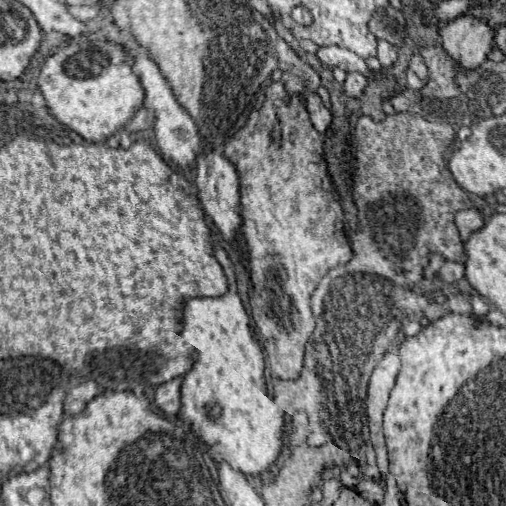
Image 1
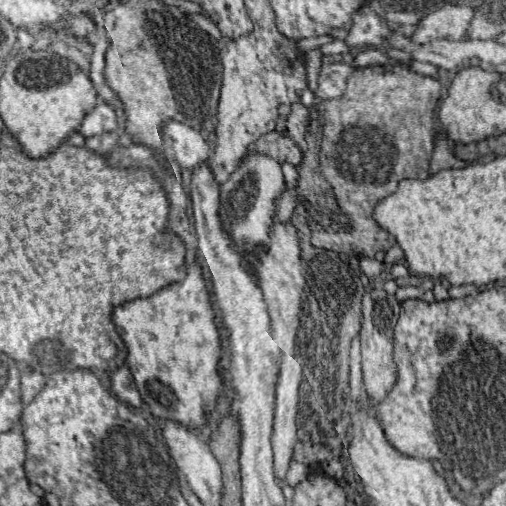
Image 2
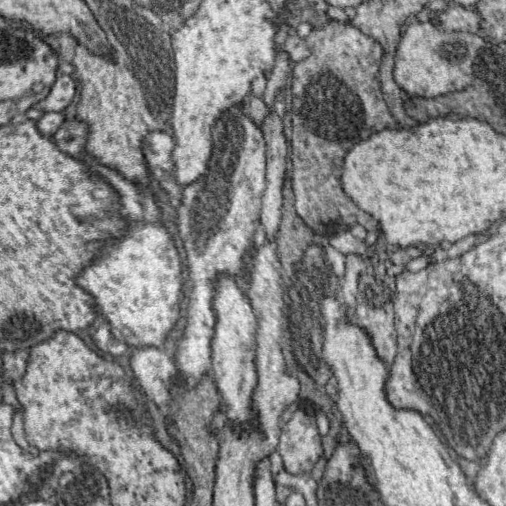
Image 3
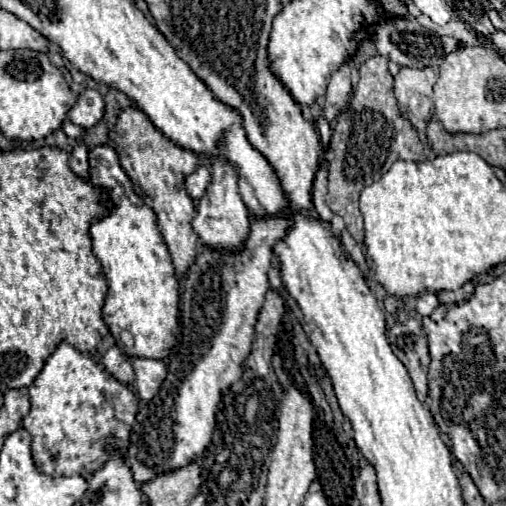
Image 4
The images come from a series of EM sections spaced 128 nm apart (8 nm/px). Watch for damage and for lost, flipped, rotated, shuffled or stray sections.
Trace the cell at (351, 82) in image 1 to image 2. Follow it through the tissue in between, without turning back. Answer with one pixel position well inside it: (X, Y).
(333, 77)

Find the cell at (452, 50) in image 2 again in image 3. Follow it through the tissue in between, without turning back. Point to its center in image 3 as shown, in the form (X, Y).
(456, 19)

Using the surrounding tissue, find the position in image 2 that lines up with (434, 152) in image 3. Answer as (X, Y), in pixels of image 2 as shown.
(463, 192)

